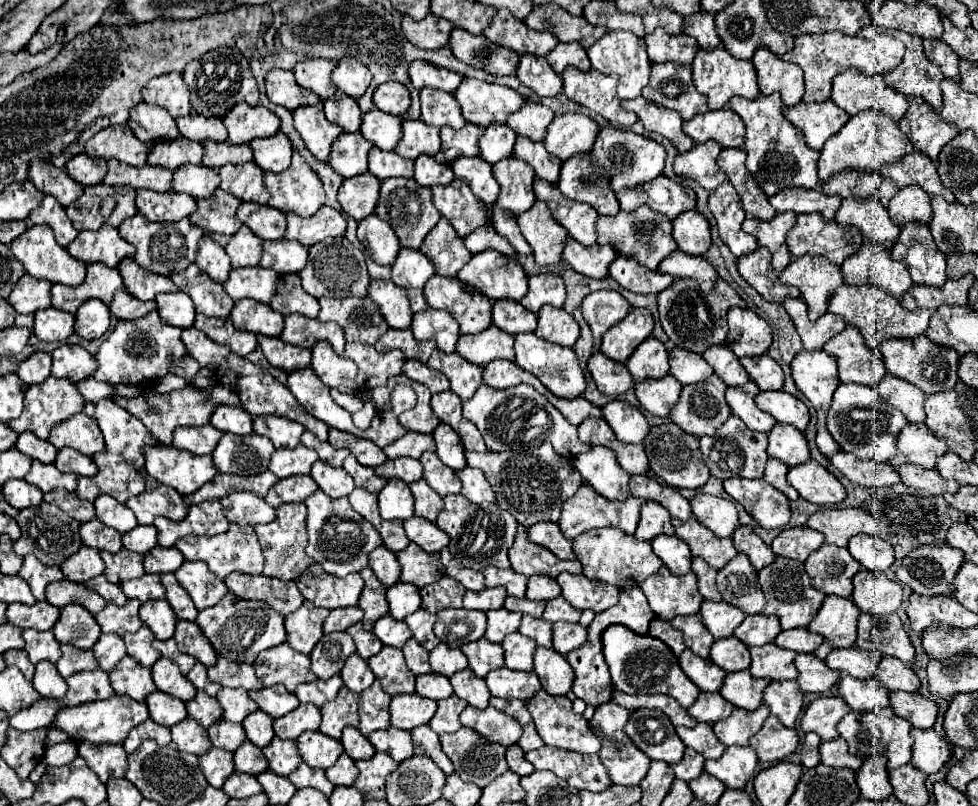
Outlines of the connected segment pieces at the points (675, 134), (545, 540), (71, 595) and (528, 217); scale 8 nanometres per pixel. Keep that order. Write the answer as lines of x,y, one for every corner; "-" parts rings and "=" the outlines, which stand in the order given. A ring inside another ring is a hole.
638,96
634,100
622,100
622,108
638,114
638,118
646,130
666,136
678,148
678,152
686,152
694,146
692,138
682,132
682,118
678,116
678,112
656,106
654,102
646,100
644,96
=
540,522
528,528
528,536
532,542
546,546
560,560
576,560
572,550
572,540
566,540
556,522
=
62,580
62,582
52,582
46,586
46,600
52,606
64,608
66,604
80,604
86,610
90,610
92,614
98,614
106,602
102,600
102,596
94,594
92,590
88,590
84,584
74,584
70,580
=
538,200
530,210
520,214
518,226
540,266
560,262
568,232
562,224
554,220
552,212
544,202

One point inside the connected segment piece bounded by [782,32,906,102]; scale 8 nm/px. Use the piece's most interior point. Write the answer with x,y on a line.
822,55

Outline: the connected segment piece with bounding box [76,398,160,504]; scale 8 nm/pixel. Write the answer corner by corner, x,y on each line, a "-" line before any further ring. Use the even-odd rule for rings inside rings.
104,398
96,402
96,414
94,418
98,420
98,426
104,434
106,440
106,448
104,452
98,452
98,456
92,456
92,460
98,466
98,474
92,478
82,478
78,476
78,486
76,486
76,494
82,500
94,502
98,494
108,494
112,498
116,498
118,502
126,502
128,498
144,492
144,478
146,478
146,468
144,468
144,458
142,458
142,448
146,444
160,444
156,442
150,432
146,432
146,428
134,418
130,416
130,412
126,412
124,408
118,408
118,404
112,398

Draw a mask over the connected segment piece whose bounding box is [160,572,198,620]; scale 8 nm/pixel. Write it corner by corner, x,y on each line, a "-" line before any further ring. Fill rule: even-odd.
168,572
168,574
160,574
160,578
162,578
162,584
166,588
166,600
174,608
176,616
180,620
196,620
198,610
196,610
192,598
188,596
188,592
178,584
176,576

